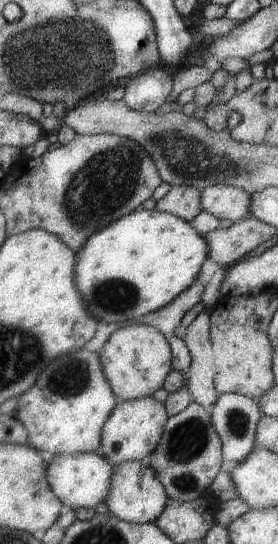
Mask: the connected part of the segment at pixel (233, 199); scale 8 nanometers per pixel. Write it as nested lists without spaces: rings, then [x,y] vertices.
[[[221,184],[208,185],[201,190],[200,206],[202,210],[221,219],[230,219],[234,223],[250,217],[250,193],[237,186],[226,186]]]

